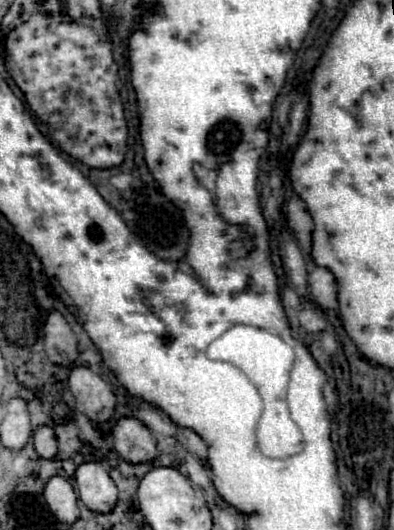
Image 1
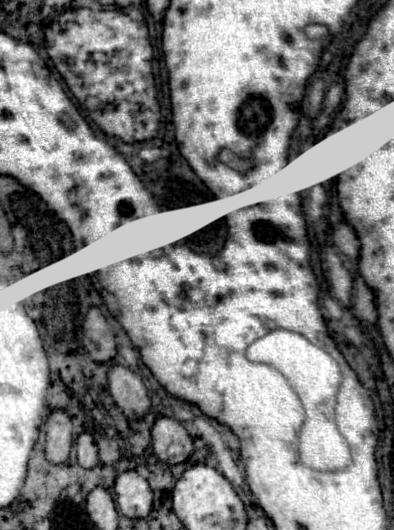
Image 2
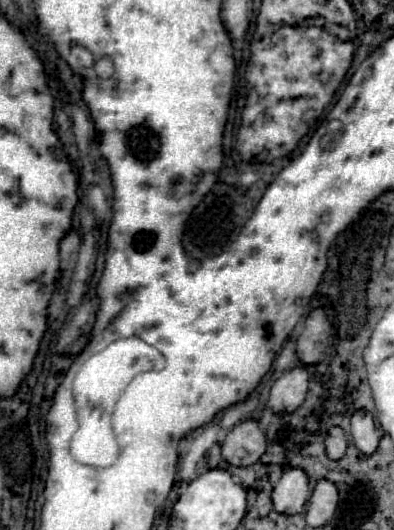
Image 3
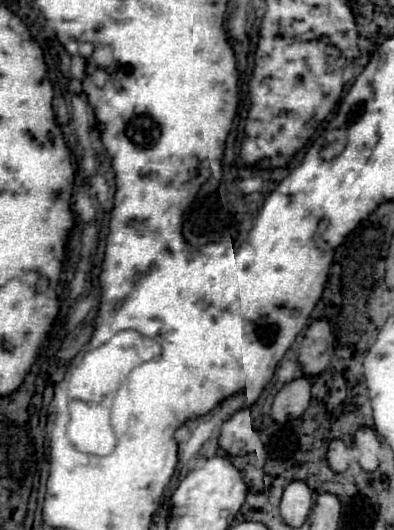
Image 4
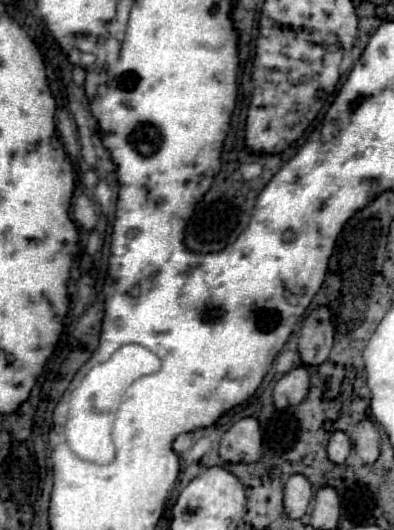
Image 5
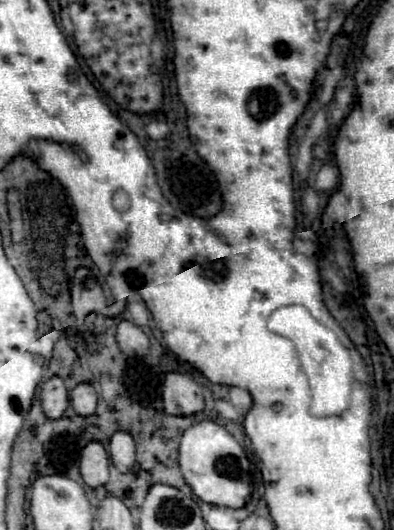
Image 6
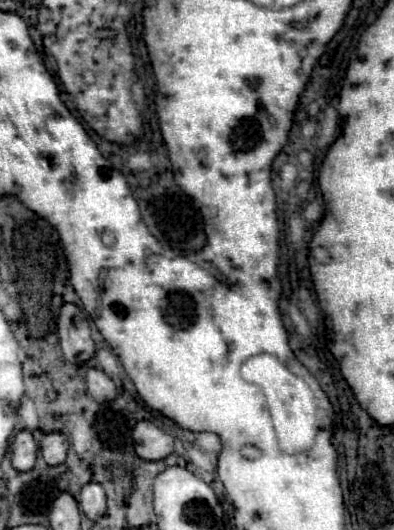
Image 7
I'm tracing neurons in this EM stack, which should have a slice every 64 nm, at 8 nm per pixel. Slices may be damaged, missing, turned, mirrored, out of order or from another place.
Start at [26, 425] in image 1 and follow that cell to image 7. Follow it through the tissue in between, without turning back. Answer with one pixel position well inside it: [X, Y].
[24, 452]

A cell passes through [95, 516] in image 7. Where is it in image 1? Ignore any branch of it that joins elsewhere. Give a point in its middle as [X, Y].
[96, 488]

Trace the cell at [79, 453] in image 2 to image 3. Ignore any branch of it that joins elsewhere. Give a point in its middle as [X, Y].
[335, 444]

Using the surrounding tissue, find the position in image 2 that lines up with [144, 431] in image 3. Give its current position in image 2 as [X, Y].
[271, 425]

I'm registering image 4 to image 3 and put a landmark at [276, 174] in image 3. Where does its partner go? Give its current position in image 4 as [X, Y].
[277, 184]

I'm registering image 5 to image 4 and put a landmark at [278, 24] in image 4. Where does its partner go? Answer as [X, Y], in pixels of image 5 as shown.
[277, 14]

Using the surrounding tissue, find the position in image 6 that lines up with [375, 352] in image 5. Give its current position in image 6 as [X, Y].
[29, 314]

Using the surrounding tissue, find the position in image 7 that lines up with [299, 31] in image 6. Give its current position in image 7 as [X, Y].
[281, 63]

